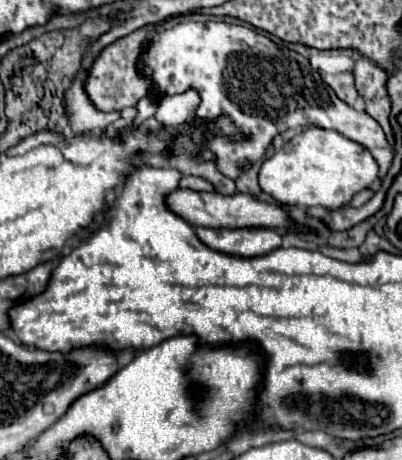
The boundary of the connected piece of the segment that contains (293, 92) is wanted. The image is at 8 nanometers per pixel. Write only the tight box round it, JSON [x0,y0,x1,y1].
[137,21,385,179]

